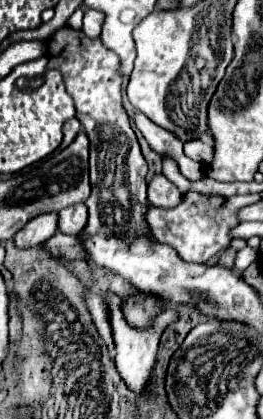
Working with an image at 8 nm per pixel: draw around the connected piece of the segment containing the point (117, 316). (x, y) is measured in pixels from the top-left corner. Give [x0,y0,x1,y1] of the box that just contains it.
[105,292,175,392]

